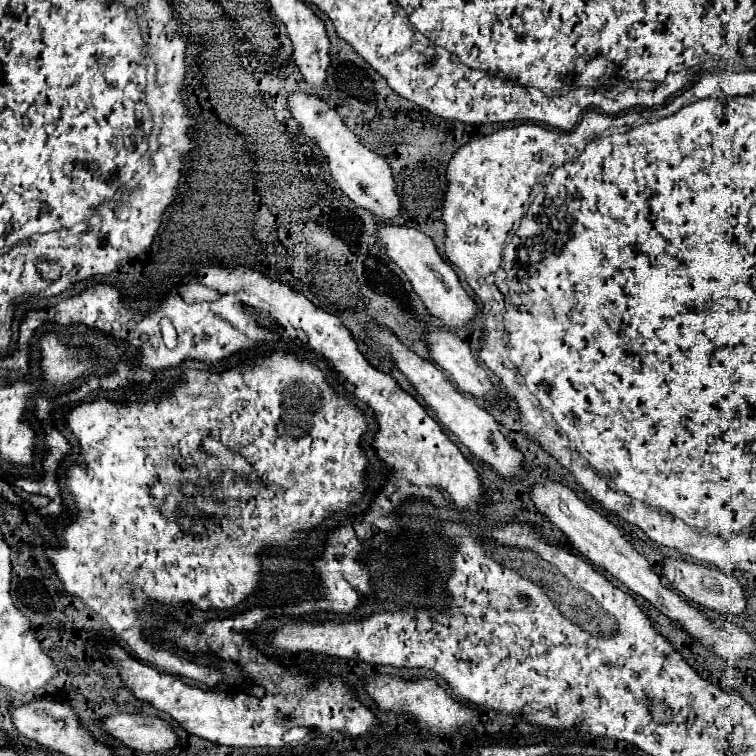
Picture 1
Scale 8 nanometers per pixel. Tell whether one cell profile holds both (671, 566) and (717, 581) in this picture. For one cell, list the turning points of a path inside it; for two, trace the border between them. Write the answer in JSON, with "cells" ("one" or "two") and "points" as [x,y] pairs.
{"cells":"one","points":[[673,564]]}

